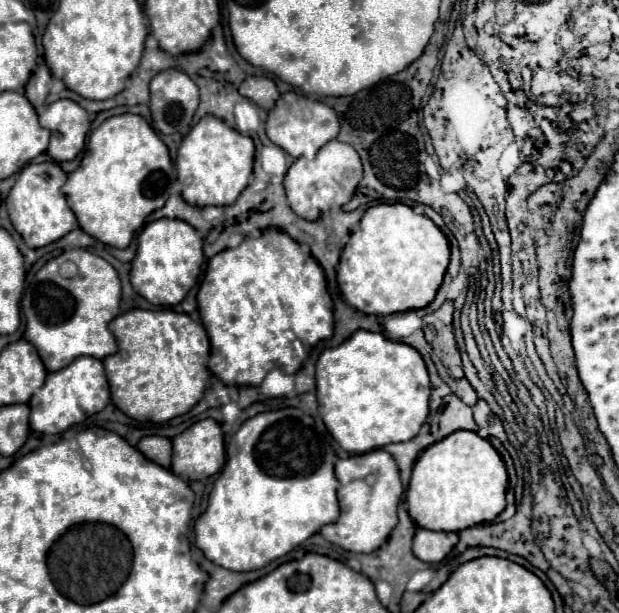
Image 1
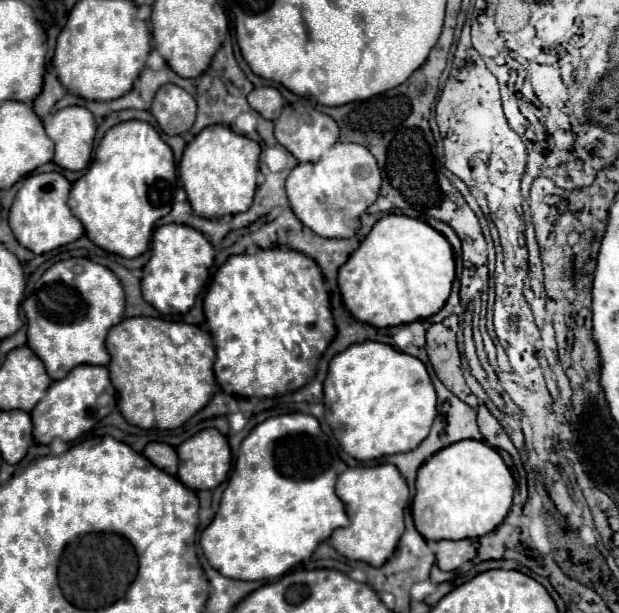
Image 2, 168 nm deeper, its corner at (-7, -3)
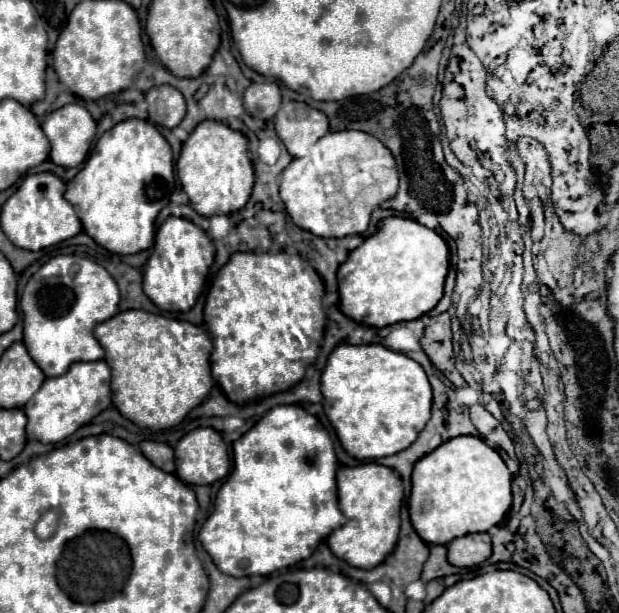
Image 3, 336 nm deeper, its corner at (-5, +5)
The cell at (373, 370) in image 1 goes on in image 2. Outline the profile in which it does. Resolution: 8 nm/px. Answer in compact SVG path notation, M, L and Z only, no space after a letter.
M373 340L353 344L345 352L335 354L329 362L329 374L325 378L325 418L341 448L361 462L379 460L383 456L407 452L419 446L431 430L433 418L437 414L435 404L437 394L425 364L411 354L395 350L389 344Z

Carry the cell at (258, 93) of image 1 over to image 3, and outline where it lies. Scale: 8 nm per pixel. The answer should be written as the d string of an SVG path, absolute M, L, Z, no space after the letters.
M263 82L263 84L251 84L245 90L245 98L243 98L243 106L245 112L255 116L255 118L263 118L269 120L277 114L279 106L281 106L281 90L275 82Z

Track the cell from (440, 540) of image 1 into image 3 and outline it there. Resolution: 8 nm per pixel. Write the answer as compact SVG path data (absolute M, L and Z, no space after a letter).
M487 532L455 538L449 546L449 562L459 568L469 568L485 562L491 556L491 538Z

